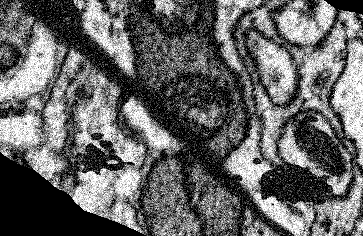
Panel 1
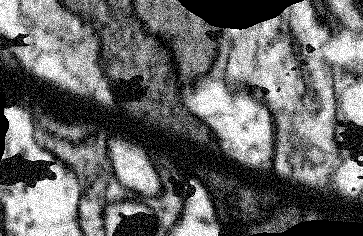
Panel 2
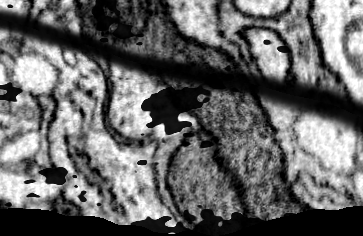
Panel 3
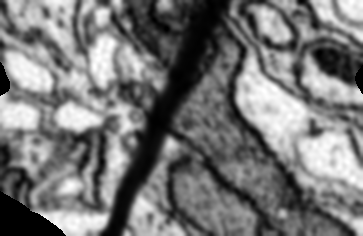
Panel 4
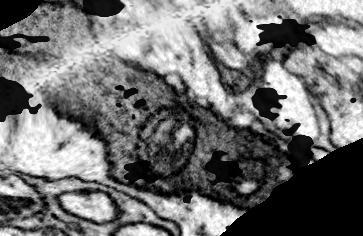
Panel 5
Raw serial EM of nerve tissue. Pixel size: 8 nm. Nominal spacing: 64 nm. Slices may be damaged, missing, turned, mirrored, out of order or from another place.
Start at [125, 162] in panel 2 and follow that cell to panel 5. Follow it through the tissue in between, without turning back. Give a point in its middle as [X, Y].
[92, 204]

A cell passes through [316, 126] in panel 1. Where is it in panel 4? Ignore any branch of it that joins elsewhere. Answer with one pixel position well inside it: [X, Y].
[334, 77]

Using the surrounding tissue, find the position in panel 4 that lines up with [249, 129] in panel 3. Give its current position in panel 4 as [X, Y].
[240, 159]

